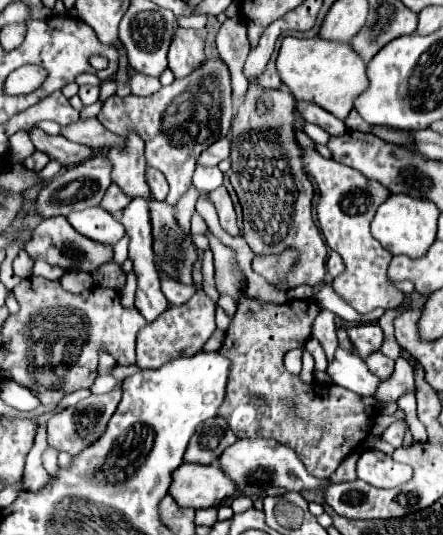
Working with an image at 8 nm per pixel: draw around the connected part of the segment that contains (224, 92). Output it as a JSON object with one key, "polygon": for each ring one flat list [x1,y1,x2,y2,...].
{"polygon":[[207,60,187,78,163,86,157,94,147,98,139,98,133,94,127,98,111,96,105,100,105,106,99,112,99,122,107,130,119,136,129,128,139,132,139,136,145,140,147,166,159,168,165,174,169,184,165,202,171,206,177,206,179,198,187,192,201,150,229,134,231,118,233,108,229,70,221,60]]}

